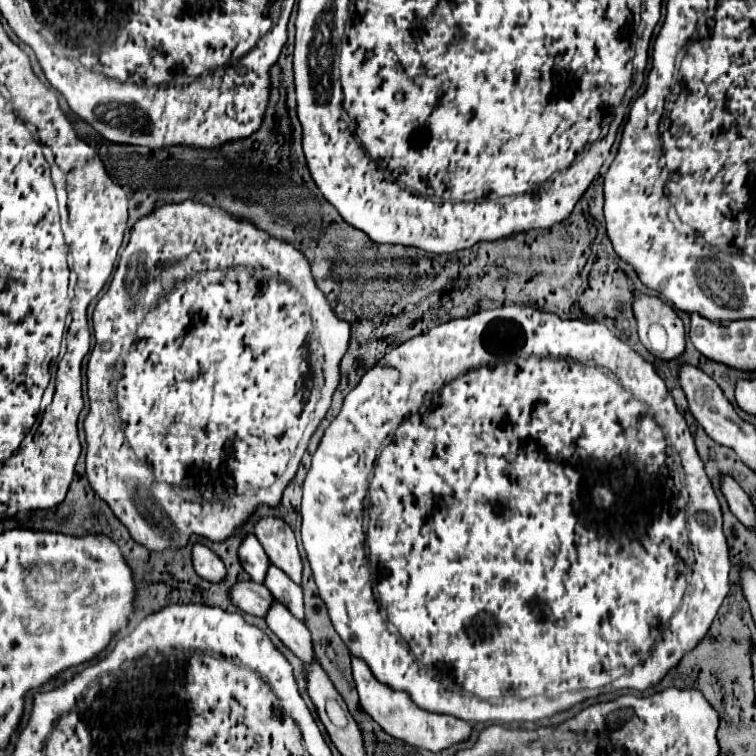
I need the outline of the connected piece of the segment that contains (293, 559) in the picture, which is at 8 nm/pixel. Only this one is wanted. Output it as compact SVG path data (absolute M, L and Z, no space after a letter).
M265 516L265 518L259 518L259 522L255 522L253 534L261 542L269 560L277 568L287 572L293 582L299 584L303 564L301 564L301 556L299 556L291 526L281 518Z

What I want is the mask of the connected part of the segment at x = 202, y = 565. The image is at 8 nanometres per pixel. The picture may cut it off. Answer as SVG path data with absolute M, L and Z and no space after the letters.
M197 542L193 546L193 552L191 552L191 558L193 558L193 568L195 572L209 580L209 582L219 582L223 580L225 576L225 564L219 560L219 556L215 552L211 552L207 546L203 546L201 542Z

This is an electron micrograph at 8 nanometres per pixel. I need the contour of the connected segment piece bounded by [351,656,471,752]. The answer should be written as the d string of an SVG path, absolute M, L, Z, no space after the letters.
M351 656L351 666L353 666L353 678L355 678L355 684L357 684L361 706L393 738L399 738L399 740L415 746L415 748L427 748L431 752L441 752L441 750L449 748L451 744L469 738L469 734L471 734L471 724L469 722L465 722L461 718L455 718L455 716L433 714L433 712L425 712L423 708L417 708L409 700L407 692L391 690L391 688L387 688L387 684L381 684L373 676L369 666L357 656Z

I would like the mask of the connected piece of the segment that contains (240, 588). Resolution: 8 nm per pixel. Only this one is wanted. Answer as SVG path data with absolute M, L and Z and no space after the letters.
M235 582L229 590L229 598L231 602L247 612L247 614L253 614L253 616L259 616L263 618L269 610L269 600L271 600L271 592L263 586L263 584L257 584L257 582Z

